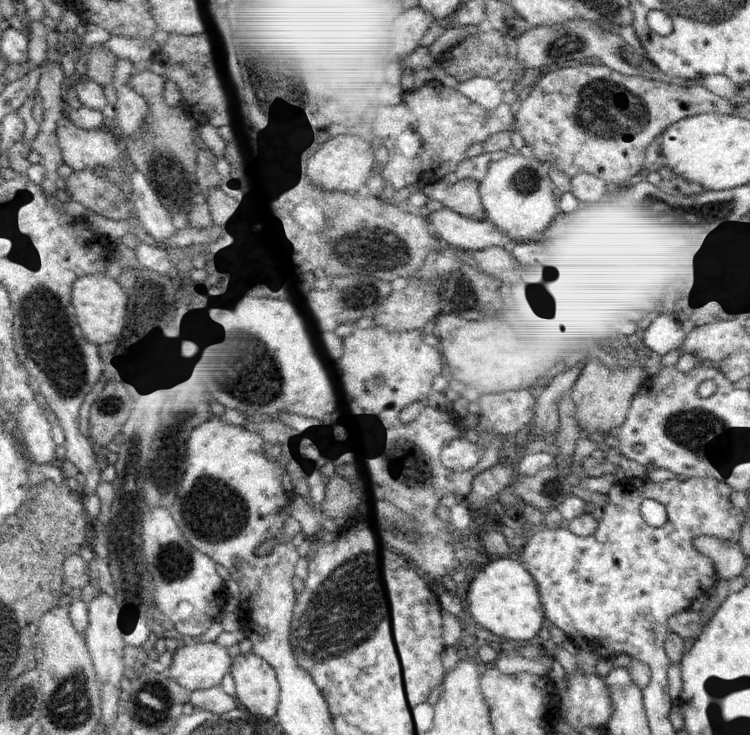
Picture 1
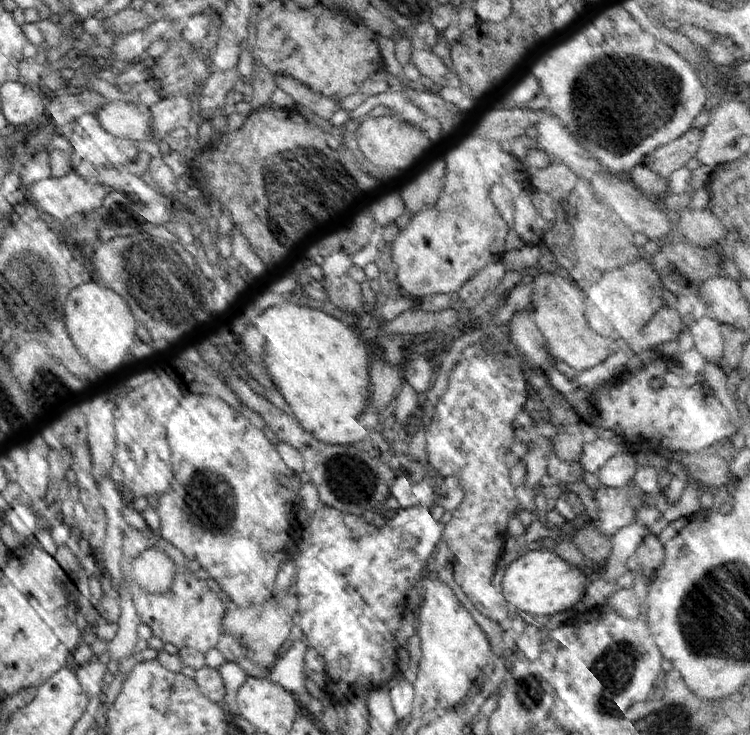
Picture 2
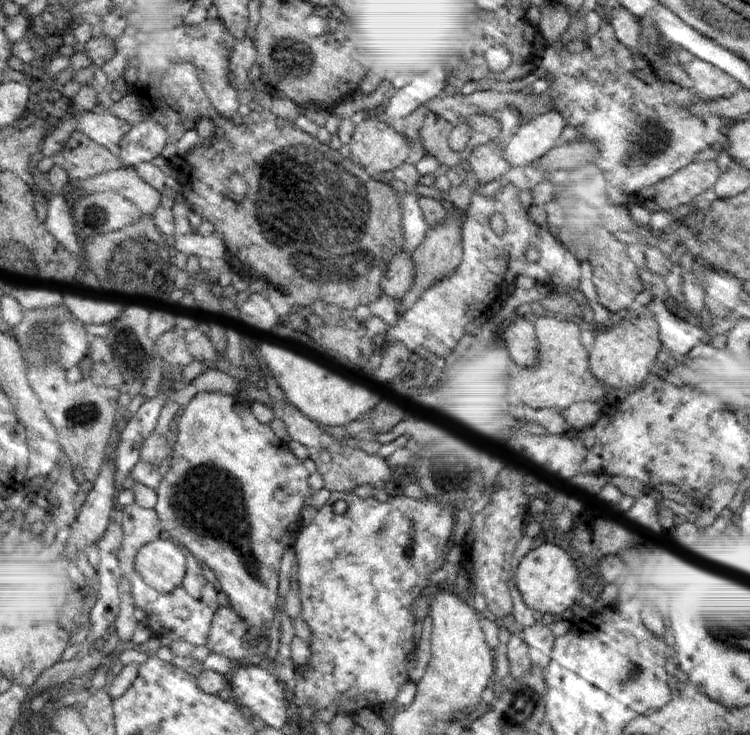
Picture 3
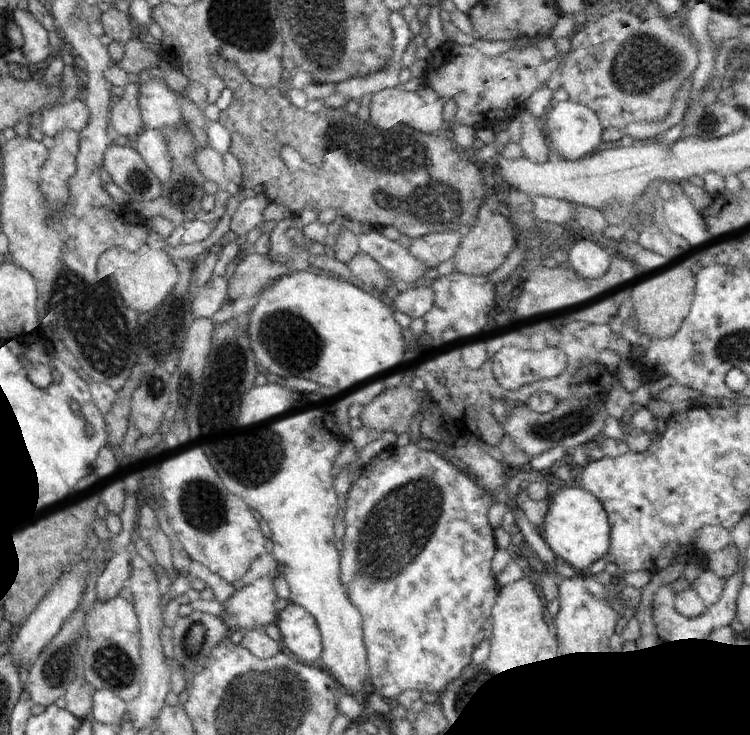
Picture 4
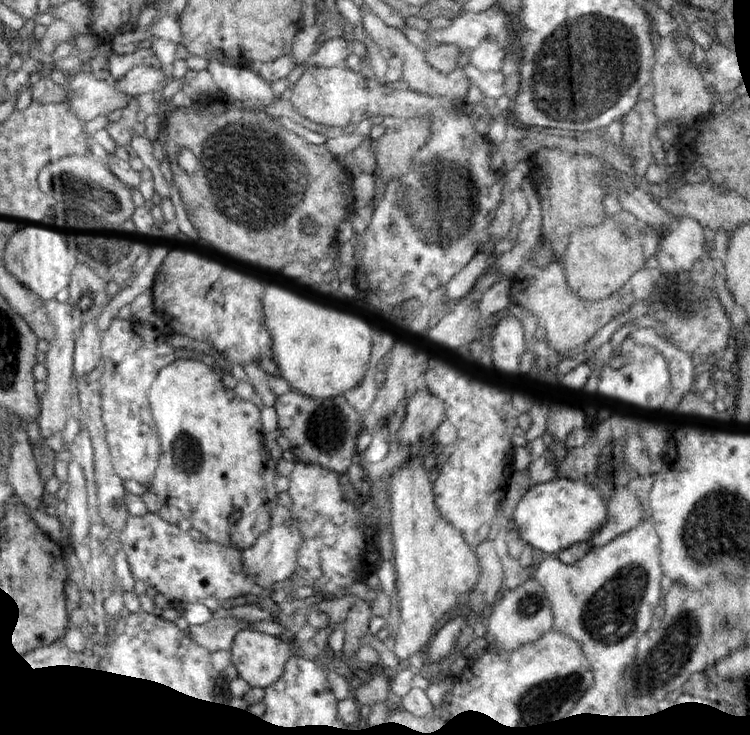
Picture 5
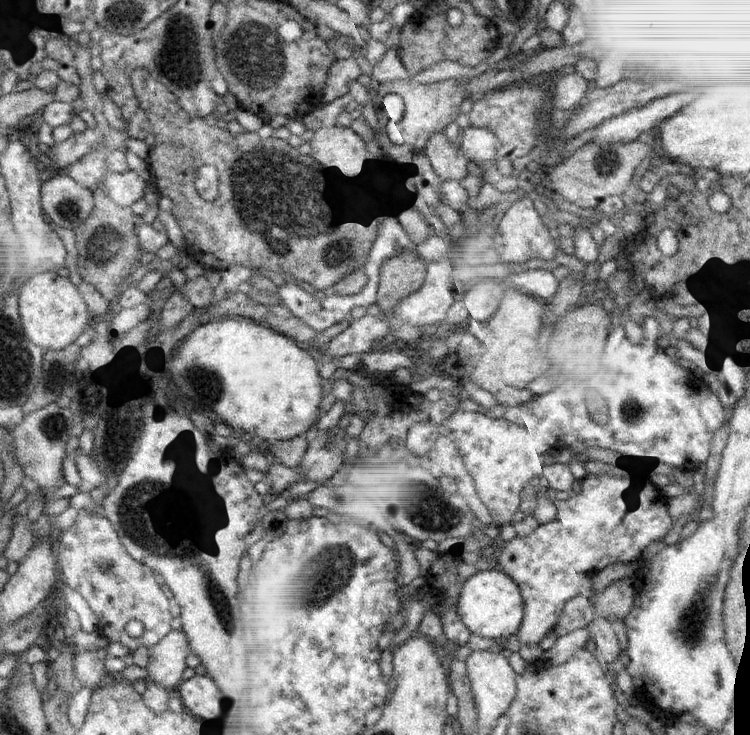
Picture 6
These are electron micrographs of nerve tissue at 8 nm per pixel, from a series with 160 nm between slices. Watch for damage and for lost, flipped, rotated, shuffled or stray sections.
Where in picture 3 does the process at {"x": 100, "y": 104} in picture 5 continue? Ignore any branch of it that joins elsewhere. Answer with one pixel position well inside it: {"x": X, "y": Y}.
{"x": 105, "y": 129}

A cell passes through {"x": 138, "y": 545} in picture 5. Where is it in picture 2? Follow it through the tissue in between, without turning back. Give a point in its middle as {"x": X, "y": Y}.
{"x": 191, "y": 616}

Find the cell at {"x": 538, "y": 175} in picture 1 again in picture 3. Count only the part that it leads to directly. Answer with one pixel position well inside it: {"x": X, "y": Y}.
{"x": 533, "y": 142}

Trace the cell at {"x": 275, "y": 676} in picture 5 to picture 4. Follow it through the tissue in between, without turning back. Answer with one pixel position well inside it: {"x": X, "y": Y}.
{"x": 300, "y": 632}

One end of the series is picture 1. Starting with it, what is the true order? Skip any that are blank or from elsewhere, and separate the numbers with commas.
1, 4, 6, 3, 2, 5

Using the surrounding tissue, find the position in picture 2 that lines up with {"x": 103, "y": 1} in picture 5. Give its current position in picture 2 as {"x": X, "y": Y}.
{"x": 163, "y": 17}

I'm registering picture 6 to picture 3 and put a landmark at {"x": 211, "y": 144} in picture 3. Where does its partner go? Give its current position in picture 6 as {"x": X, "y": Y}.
{"x": 177, "y": 139}

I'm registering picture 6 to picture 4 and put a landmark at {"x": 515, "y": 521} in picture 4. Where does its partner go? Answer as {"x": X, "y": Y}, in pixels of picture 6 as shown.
{"x": 421, "y": 597}

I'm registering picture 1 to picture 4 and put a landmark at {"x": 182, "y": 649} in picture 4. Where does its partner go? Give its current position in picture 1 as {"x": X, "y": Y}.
{"x": 135, "y": 699}

